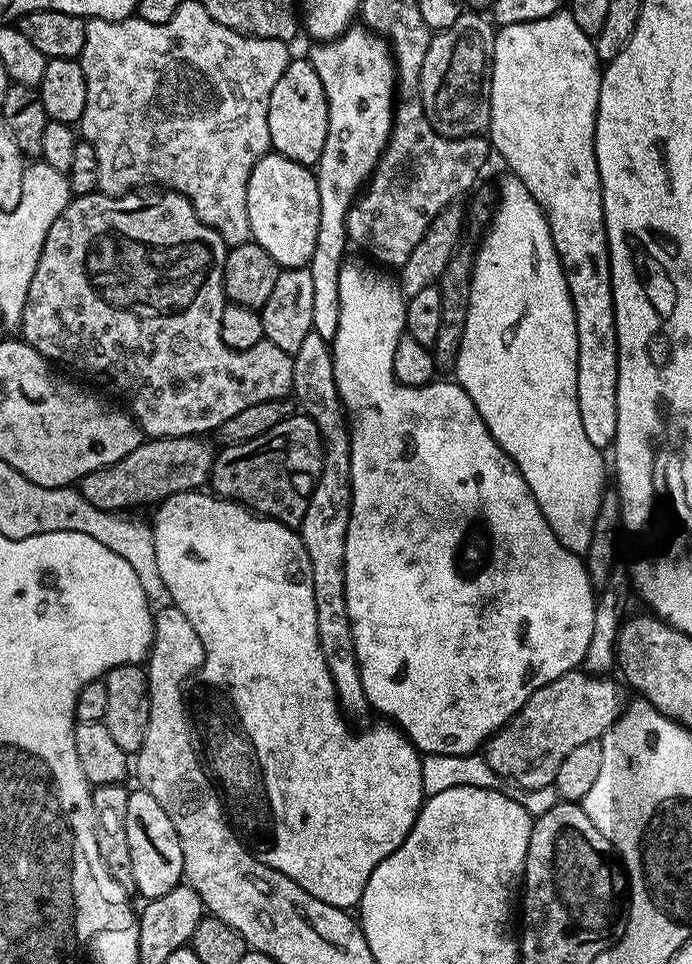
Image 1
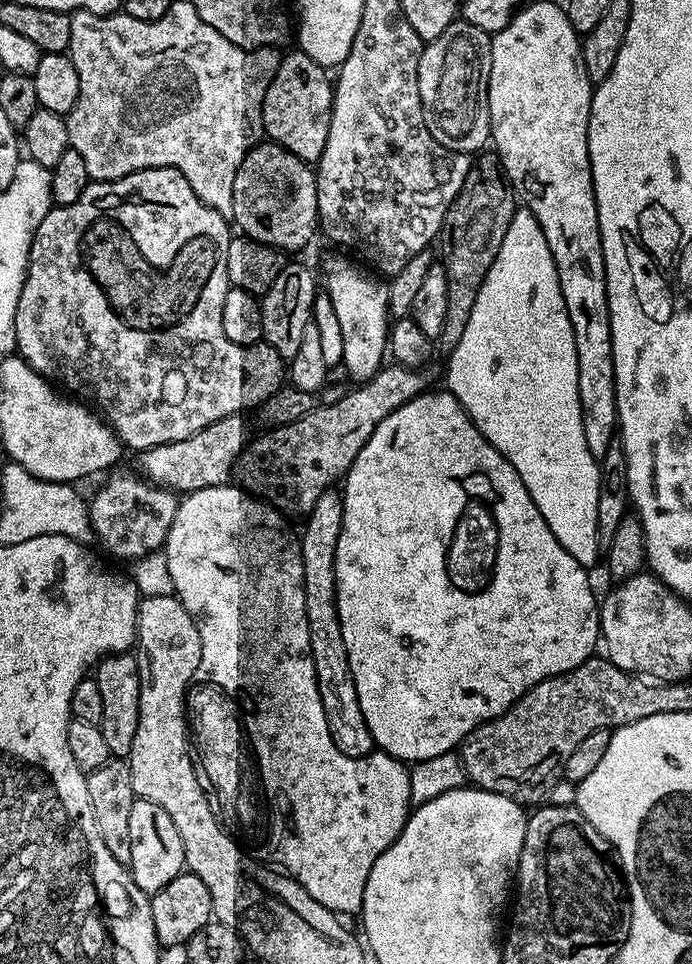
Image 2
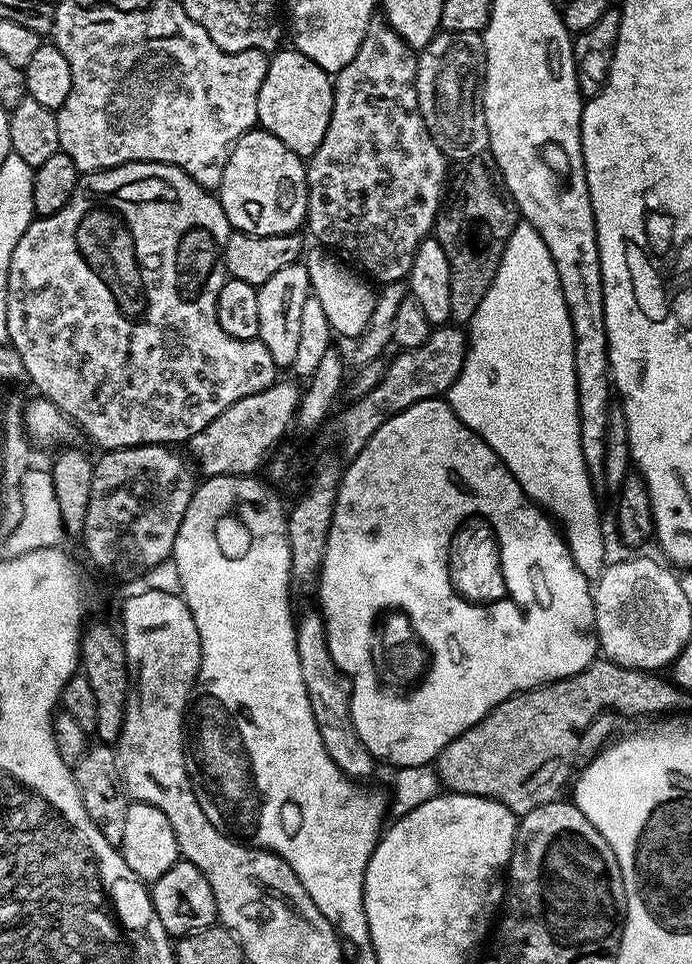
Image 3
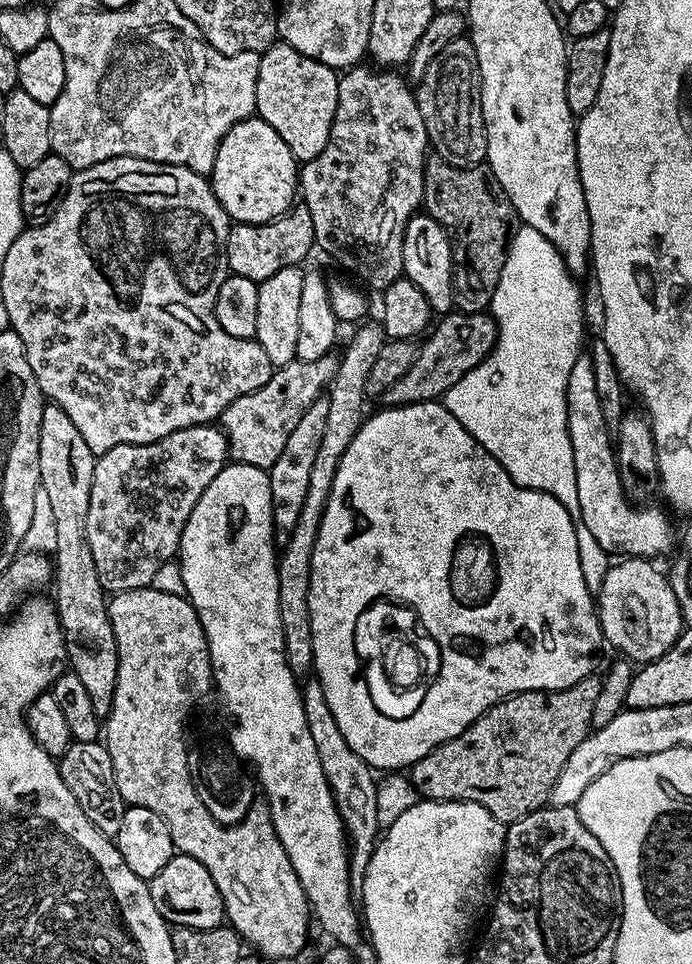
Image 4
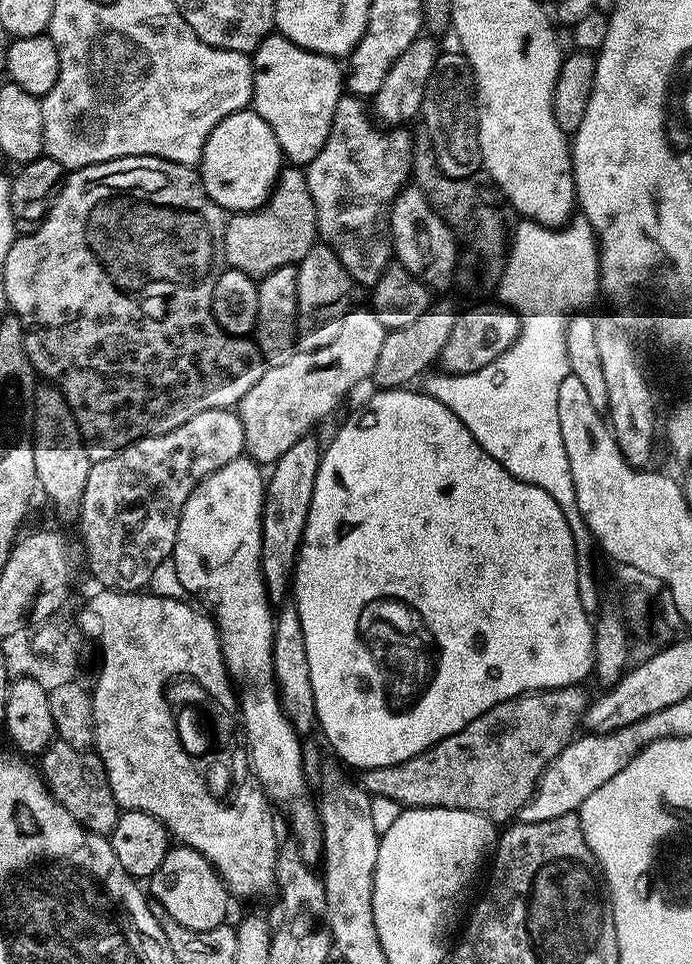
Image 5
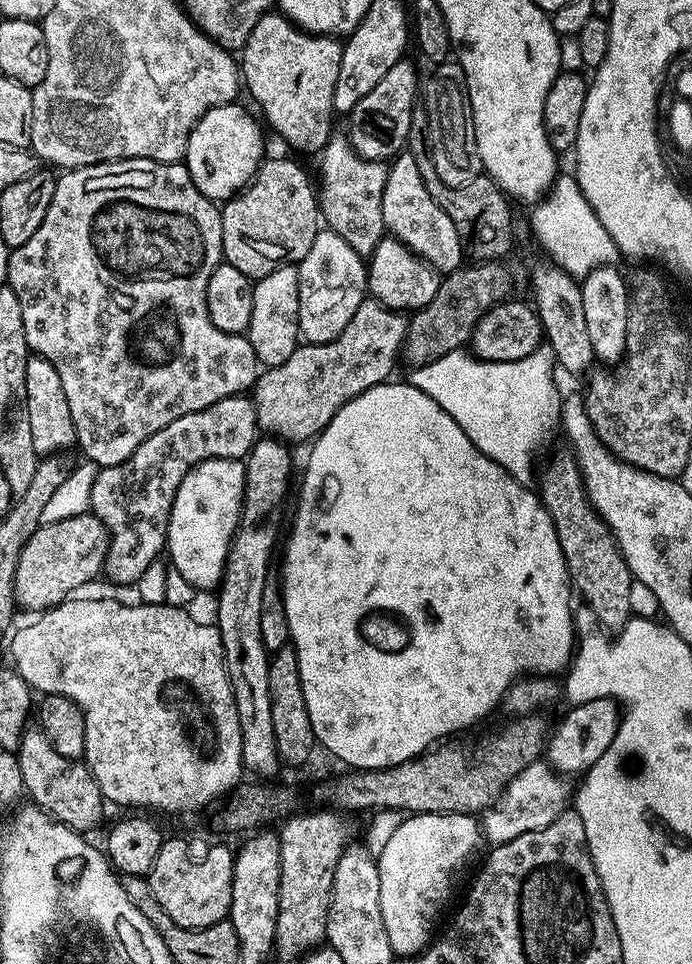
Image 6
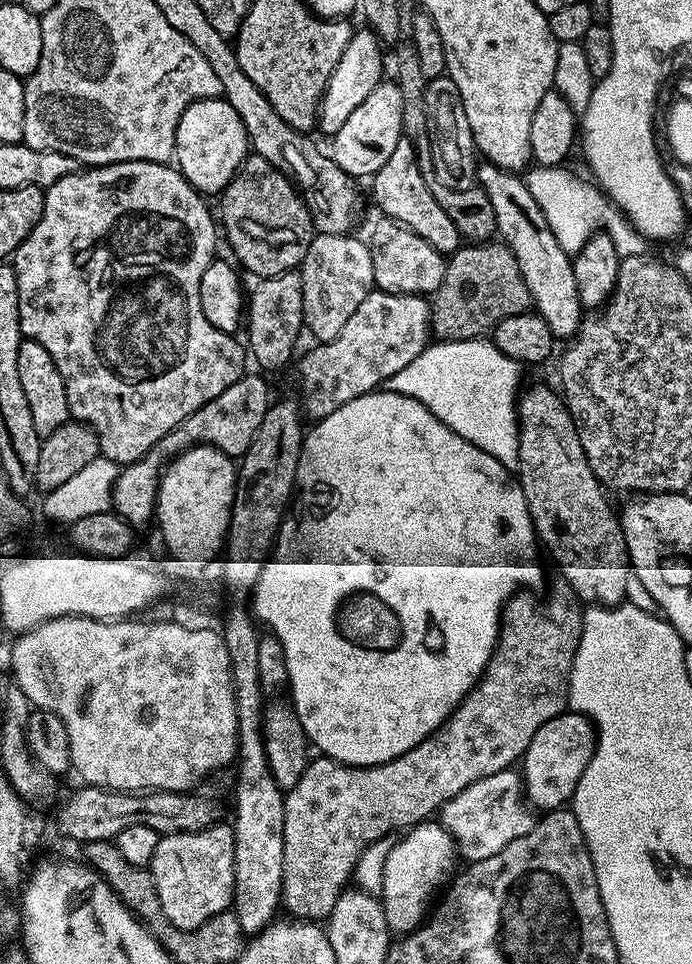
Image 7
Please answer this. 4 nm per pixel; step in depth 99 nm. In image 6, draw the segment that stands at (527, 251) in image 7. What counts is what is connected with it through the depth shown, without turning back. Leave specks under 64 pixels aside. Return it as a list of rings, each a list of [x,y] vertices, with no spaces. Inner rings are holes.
[[[543,258],[532,268],[532,296],[541,326],[544,327],[547,347],[555,363],[568,372],[580,372],[596,360],[594,346],[590,346],[590,333],[586,327],[586,313],[582,307],[582,290],[577,277],[565,268],[559,268],[551,259]]]

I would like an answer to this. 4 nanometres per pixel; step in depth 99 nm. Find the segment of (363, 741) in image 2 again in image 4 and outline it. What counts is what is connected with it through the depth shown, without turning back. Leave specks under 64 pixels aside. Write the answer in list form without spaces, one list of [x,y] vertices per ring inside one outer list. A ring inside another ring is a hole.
[[[308,678],[303,681],[302,695],[306,722],[310,726],[310,735],[314,737],[314,747],[318,750],[318,762],[322,762],[322,774],[326,774],[326,782],[332,791],[338,814],[344,819],[344,834],[350,849],[348,853],[348,869],[352,871],[353,885],[364,883],[366,866],[376,851],[378,833],[381,827],[377,817],[377,777],[367,762],[358,758],[346,738],[342,738],[342,730],[338,730],[338,722],[334,722],[334,714],[330,714],[330,706],[326,706],[326,694],[319,680]]]

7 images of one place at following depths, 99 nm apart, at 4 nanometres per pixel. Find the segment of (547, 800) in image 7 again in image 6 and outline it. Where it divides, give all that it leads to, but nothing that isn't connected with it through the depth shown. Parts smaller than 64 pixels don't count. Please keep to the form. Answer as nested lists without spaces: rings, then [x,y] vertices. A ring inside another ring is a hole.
[[[598,696],[585,699],[584,703],[567,709],[569,712],[556,724],[556,729],[551,729],[546,740],[546,760],[557,772],[587,773],[606,754],[610,742],[614,742],[614,734],[620,725],[622,715],[615,699],[607,696]]]

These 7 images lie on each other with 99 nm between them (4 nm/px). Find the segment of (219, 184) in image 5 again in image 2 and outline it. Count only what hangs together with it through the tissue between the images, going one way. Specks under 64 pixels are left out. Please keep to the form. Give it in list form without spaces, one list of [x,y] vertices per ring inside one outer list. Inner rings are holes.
[[[257,143],[236,171],[231,219],[243,235],[271,248],[288,253],[302,247],[318,228],[315,171],[278,144]]]

